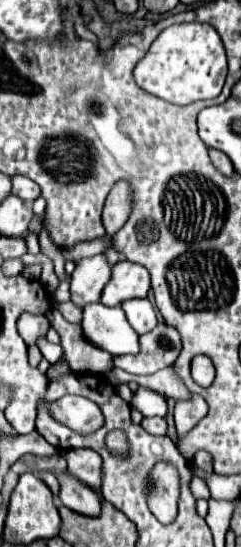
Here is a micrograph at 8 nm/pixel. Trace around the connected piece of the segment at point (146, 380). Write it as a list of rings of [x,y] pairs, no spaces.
[[[166,367],[166,371],[158,371],[154,375],[132,375],[130,373],[114,369],[114,374],[119,383],[123,383],[125,378],[132,379],[140,385],[146,387],[150,391],[156,391],[160,395],[164,395],[170,403],[178,403],[178,401],[186,401],[190,399],[188,389],[182,385],[182,381],[174,375],[172,367]]]

